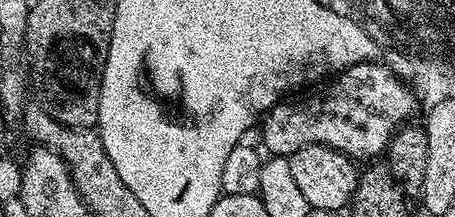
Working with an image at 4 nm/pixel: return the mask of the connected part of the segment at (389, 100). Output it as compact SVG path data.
M386 62L358 63L338 72L328 87L320 86L315 89L320 91L304 99L274 103L261 120L262 150L271 157L290 157L305 145L325 145L356 161L378 160L375 158L386 152L395 132L415 111L416 92L398 78L402 79Z

